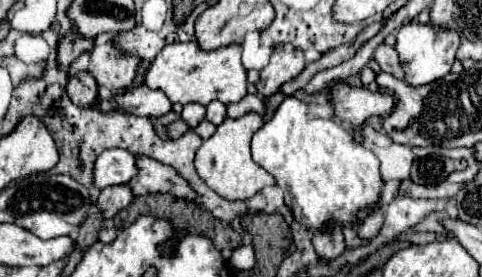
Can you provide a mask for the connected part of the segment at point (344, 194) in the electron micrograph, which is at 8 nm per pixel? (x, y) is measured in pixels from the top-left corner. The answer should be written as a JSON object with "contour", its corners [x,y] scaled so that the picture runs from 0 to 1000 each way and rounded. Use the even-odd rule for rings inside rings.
{"contour":[[[595,347],[566,426],[525,484],[521,556],[575,650],[612,794],[645,830],[670,823],[683,787],[703,809],[737,801],[749,758],[786,722],[795,679],[782,563],[753,513],[732,505],[712,448],[641,426],[641,383],[612,347]]]}

